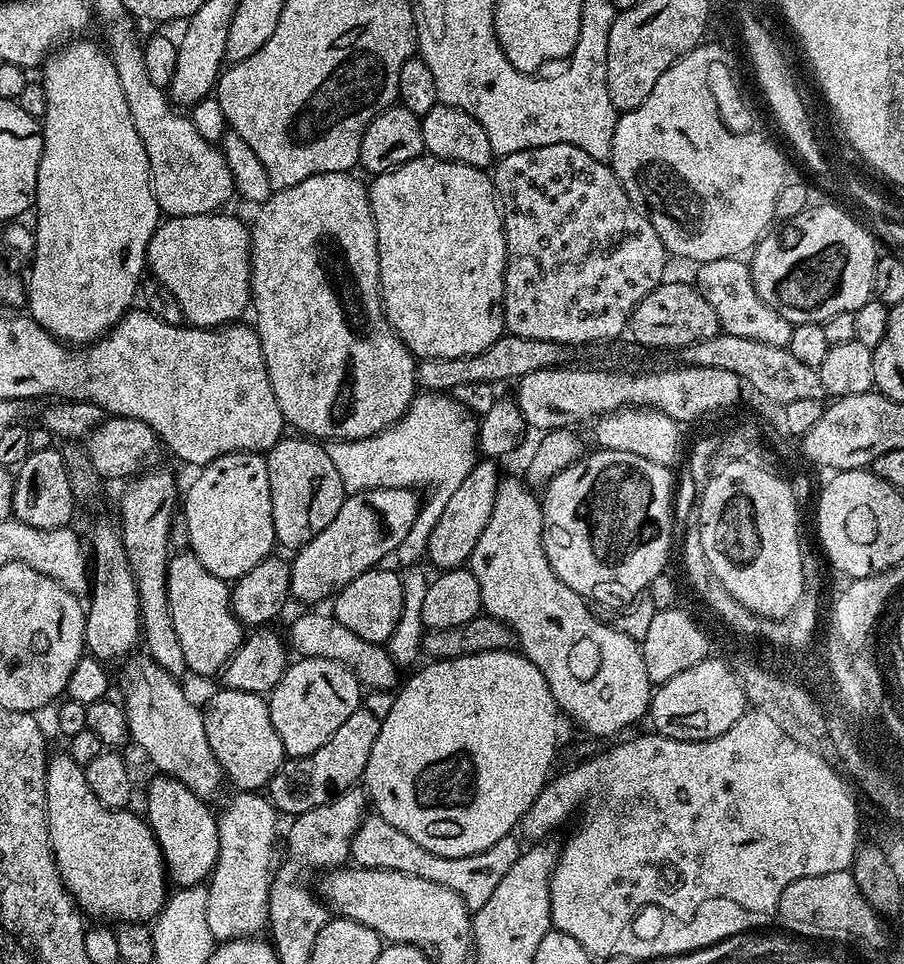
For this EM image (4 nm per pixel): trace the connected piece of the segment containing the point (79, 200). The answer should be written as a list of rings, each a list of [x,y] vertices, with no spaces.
[[[73,38],[60,45],[59,48],[53,51],[52,55],[44,61],[42,71],[42,83],[46,90],[46,114],[42,117],[42,131],[44,134],[44,145],[42,146],[42,158],[38,162],[38,182],[36,183],[36,203],[34,205],[34,213],[36,212],[36,224],[34,223],[34,245],[36,244],[36,253],[32,256],[32,269],[26,275],[26,312],[32,319],[38,322],[38,326],[42,326],[49,334],[56,337],[58,340],[67,342],[72,346],[84,346],[89,342],[95,342],[101,336],[112,331],[112,327],[124,317],[125,312],[133,307],[134,301],[137,299],[138,289],[142,284],[142,277],[146,272],[146,257],[148,255],[148,247],[150,246],[150,238],[155,234],[157,226],[162,222],[162,213],[156,195],[152,189],[152,175],[150,174],[150,162],[146,158],[146,146],[142,146],[142,138],[138,138],[138,130],[134,130],[134,118],[130,118],[130,106],[126,106],[126,94],[122,94],[122,82],[118,82],[118,70],[114,70],[114,62],[112,57],[108,55],[103,47],[100,48],[92,40],[80,40],[84,38]]]

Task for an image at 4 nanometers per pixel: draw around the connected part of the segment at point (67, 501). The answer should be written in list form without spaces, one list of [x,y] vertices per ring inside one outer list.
[[[55,447],[32,452],[22,462],[14,476],[16,485],[12,495],[12,516],[42,530],[69,527],[73,522],[72,511],[78,508],[70,490],[69,475],[62,454]]]

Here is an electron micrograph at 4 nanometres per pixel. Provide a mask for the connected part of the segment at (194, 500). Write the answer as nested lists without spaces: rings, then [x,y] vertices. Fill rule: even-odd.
[[[231,452],[219,456],[199,469],[196,481],[182,496],[182,519],[189,530],[188,548],[210,574],[234,582],[246,570],[254,570],[258,562],[273,555],[277,547],[274,514],[270,506],[270,474],[268,461],[259,452]]]

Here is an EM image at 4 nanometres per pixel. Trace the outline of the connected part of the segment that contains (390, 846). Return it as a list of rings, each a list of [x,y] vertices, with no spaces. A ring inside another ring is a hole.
[[[368,814],[360,821],[358,830],[354,834],[350,856],[362,868],[385,868],[395,872],[414,874],[418,878],[426,878],[426,882],[438,882],[438,886],[446,886],[454,890],[454,894],[462,898],[469,913],[474,914],[490,899],[490,894],[494,894],[498,882],[502,882],[502,878],[510,871],[510,866],[518,862],[522,844],[519,844],[516,839],[515,835],[503,836],[498,842],[494,842],[494,846],[478,854],[450,858],[434,854],[426,850],[426,846],[418,846],[418,842],[414,842],[410,834],[402,834],[398,826],[390,826],[386,818]]]

